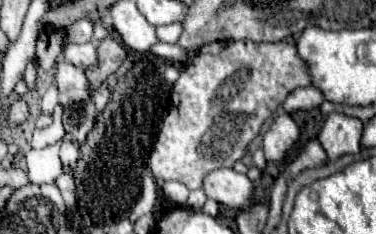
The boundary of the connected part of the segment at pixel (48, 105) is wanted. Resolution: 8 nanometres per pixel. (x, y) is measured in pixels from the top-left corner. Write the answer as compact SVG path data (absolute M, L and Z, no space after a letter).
M51 85L42 97L42 113L47 115L53 115L56 103L58 103L58 89L55 85Z

